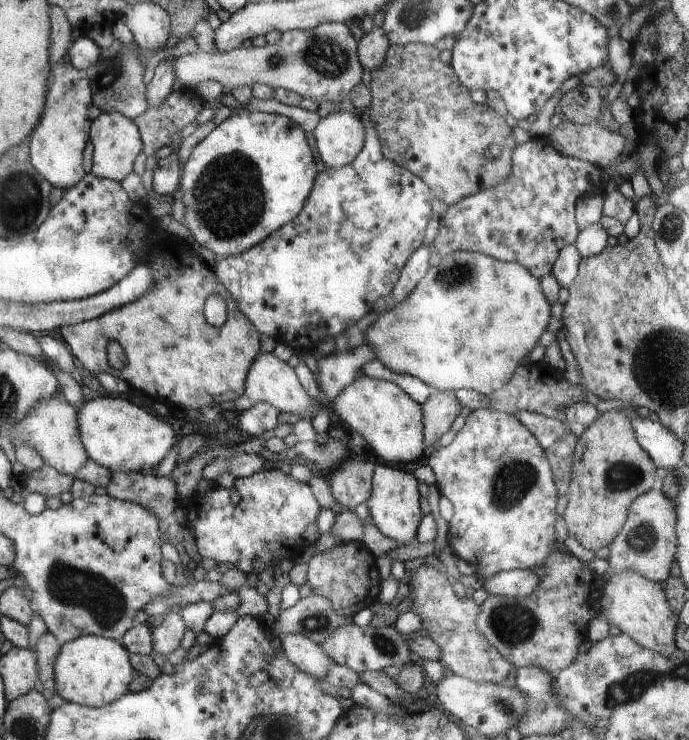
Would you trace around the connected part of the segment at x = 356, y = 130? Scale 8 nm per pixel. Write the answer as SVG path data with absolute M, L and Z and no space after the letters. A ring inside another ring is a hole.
M334 112L321 118L313 130L320 160L328 168L352 164L366 143L363 120L352 112Z

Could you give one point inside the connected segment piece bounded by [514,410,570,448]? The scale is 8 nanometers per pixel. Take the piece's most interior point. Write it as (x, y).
(546, 430)

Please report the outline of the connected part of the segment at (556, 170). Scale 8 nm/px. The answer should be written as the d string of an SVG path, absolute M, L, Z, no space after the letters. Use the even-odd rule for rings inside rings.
M547 137L530 139L515 148L512 156L511 174L496 187L485 189L468 200L460 200L460 204L449 205L442 222L440 222L440 234L438 234L429 246L424 245L411 256L410 262L404 267L404 274L399 276L396 283L396 292L392 292L392 302L402 304L416 286L422 280L424 274L430 268L429 260L432 254L440 252L442 256L448 252L454 252L458 248L464 250L476 250L480 254L497 258L504 262L517 262L531 272L536 280L551 274L554 263L560 250L565 246L572 245L579 236L579 225L575 221L575 208L578 200L587 194L594 194L594 186L602 180L598 180L598 167L590 162L574 157L564 156L559 153Z

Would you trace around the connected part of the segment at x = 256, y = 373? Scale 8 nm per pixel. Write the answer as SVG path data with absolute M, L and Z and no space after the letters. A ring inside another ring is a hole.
M264 353L255 360L250 374L247 375L244 394L233 402L235 409L232 411L239 413L254 407L258 403L270 404L280 413L290 412L300 414L300 416L312 408L318 408L318 403L314 402L311 396L308 396L307 389L300 382L295 368L290 367L288 362L280 360L274 353Z

